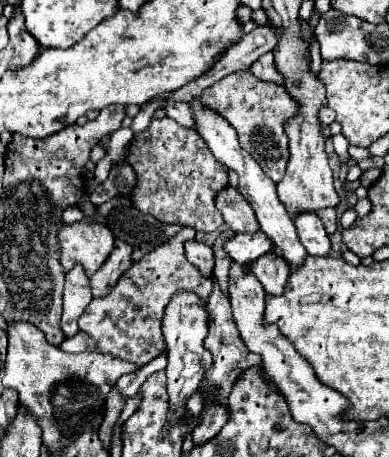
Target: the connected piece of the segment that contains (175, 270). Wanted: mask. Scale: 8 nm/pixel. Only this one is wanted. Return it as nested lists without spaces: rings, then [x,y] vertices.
[[[183,228],[169,242],[157,246],[155,250],[147,252],[139,262],[135,262],[109,294],[91,300],[91,304],[79,318],[79,330],[95,342],[97,352],[107,352],[115,358],[145,366],[165,348],[165,340],[161,334],[161,318],[171,296],[183,290],[195,292],[207,302],[209,292],[213,290],[213,280],[205,278],[191,262],[187,262],[183,252],[183,244],[187,240],[193,240],[195,235],[196,230],[193,228]]]

